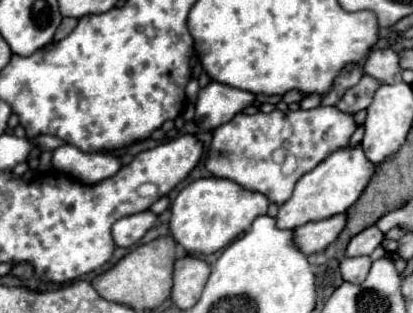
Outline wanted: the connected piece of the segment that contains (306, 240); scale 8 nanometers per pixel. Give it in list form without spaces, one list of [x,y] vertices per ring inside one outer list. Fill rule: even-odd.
[[[347,213],[305,223],[303,227],[295,229],[295,243],[305,255],[323,251],[327,245],[331,245],[339,237],[345,225],[347,225]]]

